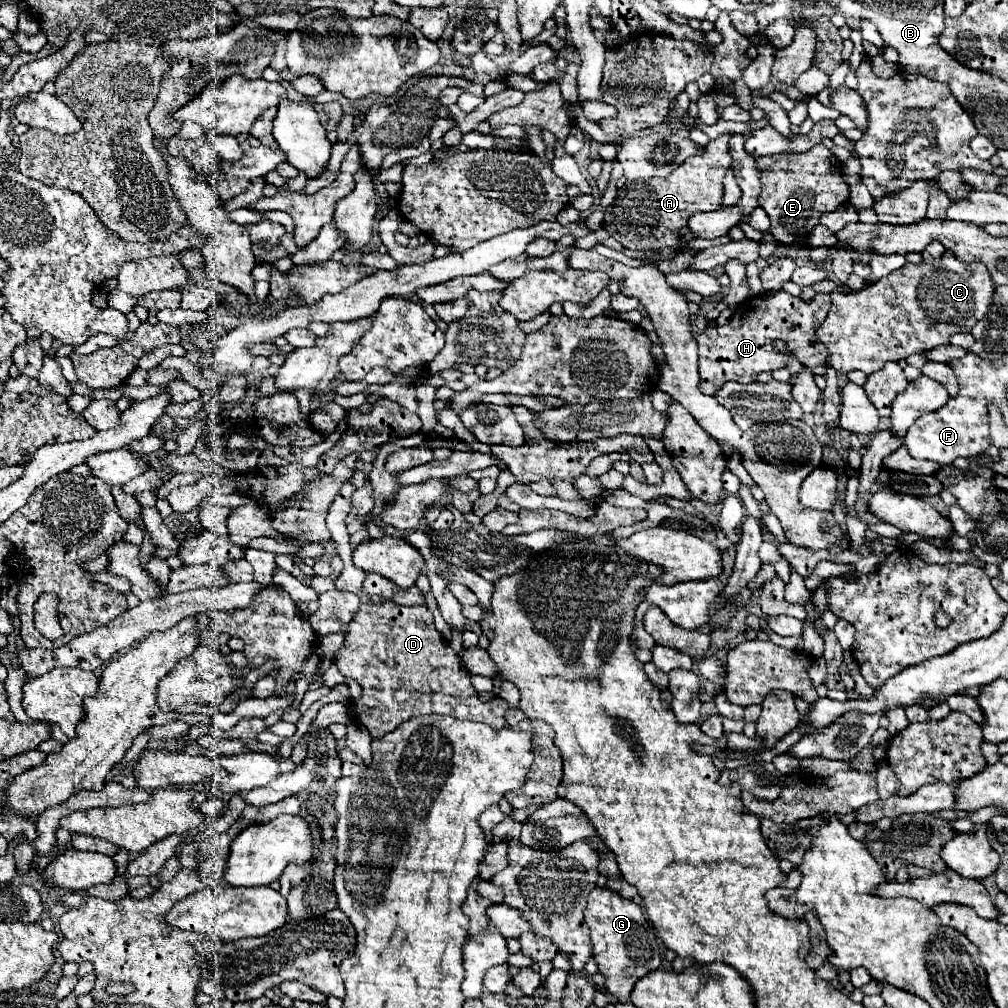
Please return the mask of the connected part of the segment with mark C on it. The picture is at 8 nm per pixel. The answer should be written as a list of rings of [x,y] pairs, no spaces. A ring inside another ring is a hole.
[[[946,250],[942,254],[942,268],[938,272],[934,266],[922,262],[922,264],[910,264],[906,262],[902,268],[890,272],[888,276],[880,278],[874,284],[868,284],[860,292],[832,292],[832,306],[828,312],[828,318],[818,326],[816,336],[818,342],[822,342],[828,348],[826,362],[836,368],[838,372],[850,372],[850,370],[862,370],[866,374],[878,372],[886,362],[898,362],[900,358],[908,358],[914,352],[926,352],[934,346],[942,346],[950,342],[950,336],[956,332],[970,332],[972,326],[984,318],[988,312],[990,300],[992,300],[994,282],[988,274],[986,264],[982,262],[964,262],[954,256],[954,252]]]

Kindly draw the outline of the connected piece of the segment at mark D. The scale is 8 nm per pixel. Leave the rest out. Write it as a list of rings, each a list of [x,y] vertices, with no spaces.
[[[348,560],[344,562],[342,576],[336,580],[336,588],[360,596],[360,610],[348,624],[350,632],[346,632],[346,640],[334,662],[342,676],[352,678],[362,686],[362,698],[350,705],[354,720],[366,726],[372,738],[380,738],[408,718],[420,714],[468,718],[502,730],[506,726],[504,714],[508,704],[499,696],[488,704],[480,702],[478,692],[470,684],[470,672],[464,670],[450,644],[436,632],[428,606],[398,606],[382,596],[362,596],[360,574],[362,570]]]

